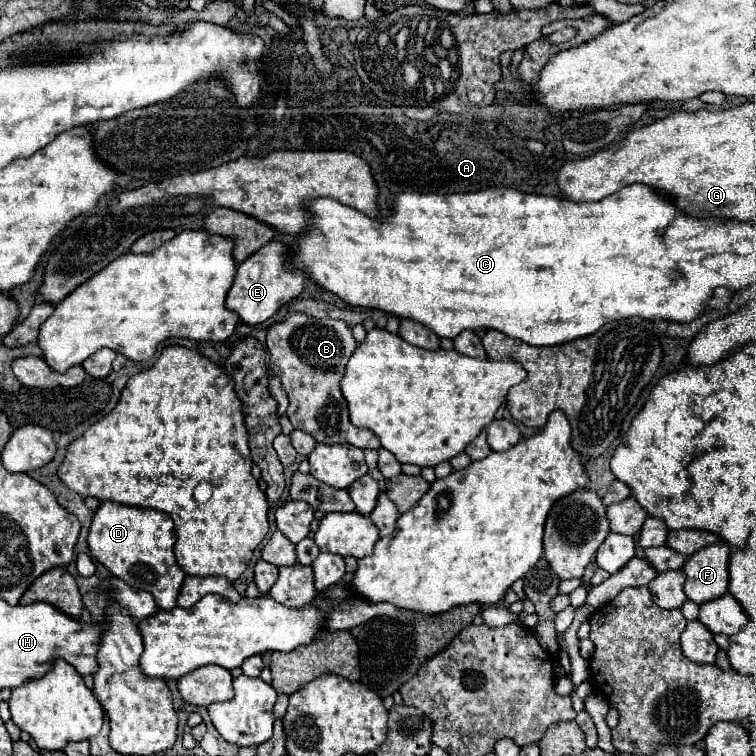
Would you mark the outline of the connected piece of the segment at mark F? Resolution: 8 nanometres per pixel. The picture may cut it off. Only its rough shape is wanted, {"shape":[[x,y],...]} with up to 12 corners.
{"shape":[[712,543],[684,563],[684,591],[702,605],[728,593],[730,545]]}

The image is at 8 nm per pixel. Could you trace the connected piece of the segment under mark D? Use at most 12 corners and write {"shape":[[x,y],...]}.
{"shape":[[114,501],[98,507],[92,557],[176,607],[186,577],[172,517]]}

